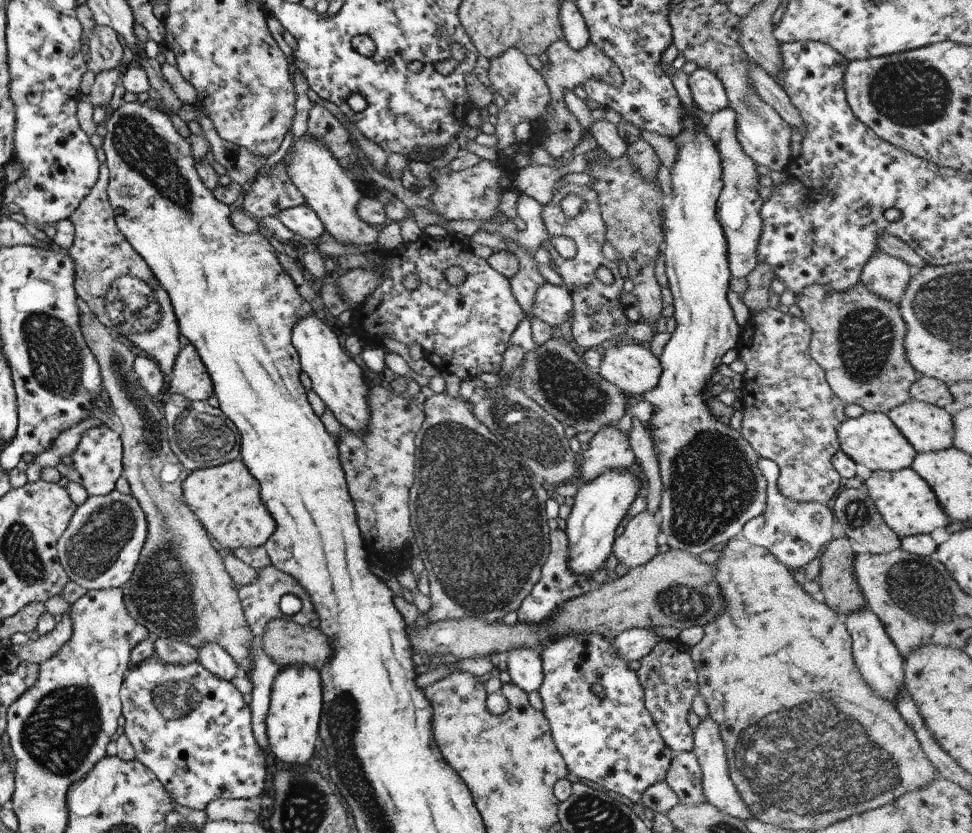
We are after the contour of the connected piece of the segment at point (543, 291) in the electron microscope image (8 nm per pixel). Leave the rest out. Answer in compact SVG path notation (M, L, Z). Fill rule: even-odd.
M544 284L537 293L533 314L550 327L573 320L573 299L566 287Z

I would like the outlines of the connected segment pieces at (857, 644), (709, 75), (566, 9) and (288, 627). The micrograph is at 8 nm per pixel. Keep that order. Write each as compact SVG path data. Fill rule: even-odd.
M870 608L851 613L845 626L852 640L852 655L855 666L865 684L884 701L896 706L901 691L905 688L905 658L894 642L887 636L885 627Z
M699 67L689 75L688 85L696 108L706 117L727 108L729 101L720 79L710 69Z
M562 1L559 20L563 38L573 50L583 50L590 42L589 31L574 1Z
M290 618L273 619L265 629L264 635L259 639L265 654L280 668L311 667L320 671L324 664L332 658L331 642L321 632L320 628L311 628L310 625L298 625Z

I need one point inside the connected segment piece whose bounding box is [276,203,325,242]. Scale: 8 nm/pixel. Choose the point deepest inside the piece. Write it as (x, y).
(300, 220)

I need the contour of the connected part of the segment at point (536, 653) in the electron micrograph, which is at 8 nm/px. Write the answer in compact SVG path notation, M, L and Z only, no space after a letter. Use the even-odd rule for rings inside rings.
M539 648L513 649L503 657L508 663L512 683L527 694L537 692L543 682L543 663Z

